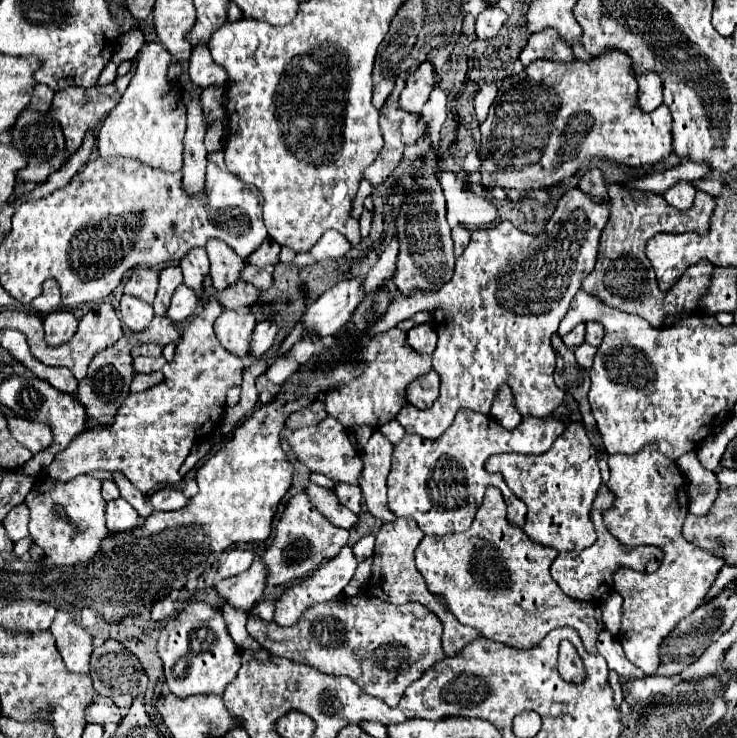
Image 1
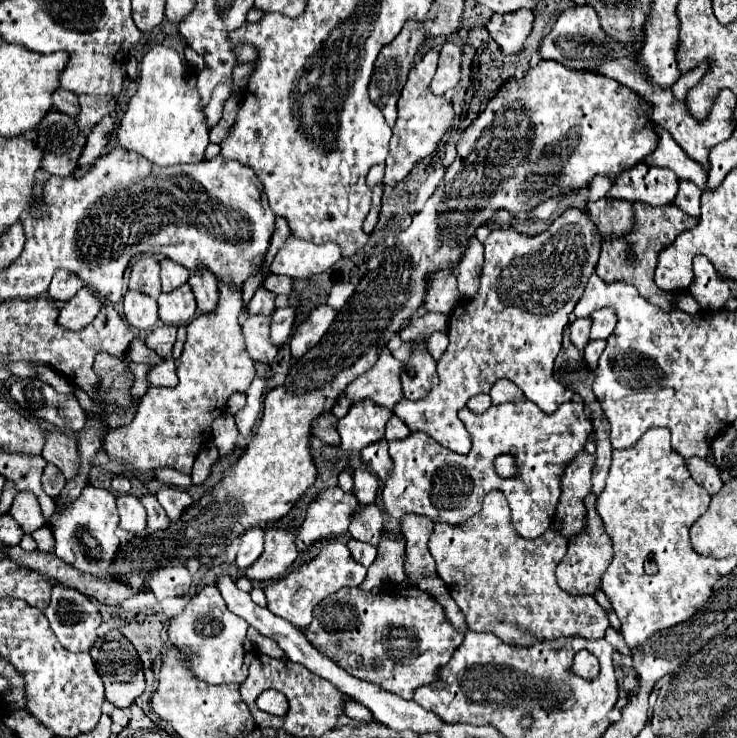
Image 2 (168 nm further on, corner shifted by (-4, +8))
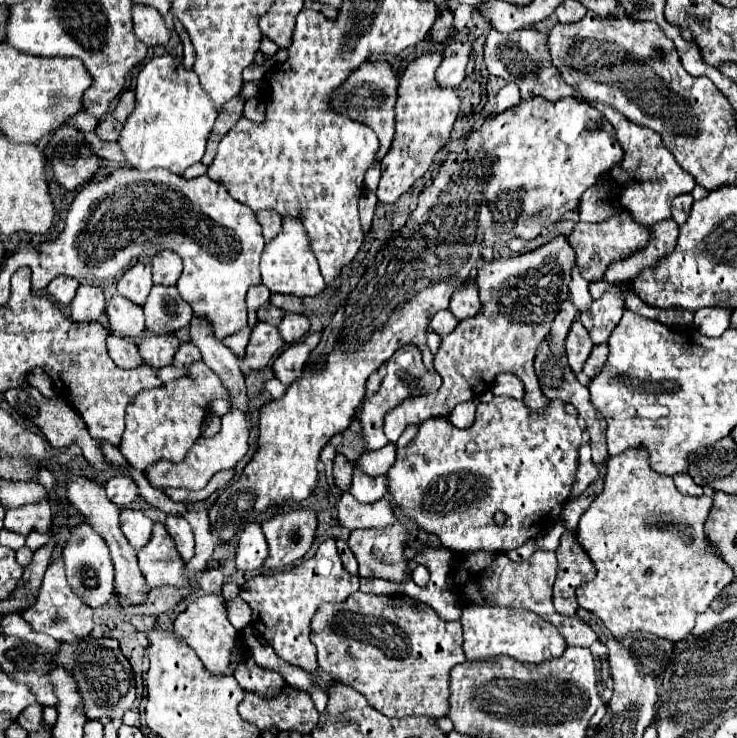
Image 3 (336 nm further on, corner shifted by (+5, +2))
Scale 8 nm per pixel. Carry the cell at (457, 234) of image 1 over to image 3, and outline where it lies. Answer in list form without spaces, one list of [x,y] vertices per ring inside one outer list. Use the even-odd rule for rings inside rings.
[[[462,283],[450,299],[450,311],[458,319],[468,319],[480,311],[480,299],[478,299],[478,289],[472,283]]]

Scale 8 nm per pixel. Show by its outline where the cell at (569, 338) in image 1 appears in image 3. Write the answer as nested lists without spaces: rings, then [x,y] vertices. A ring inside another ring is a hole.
[[[574,321],[570,327],[570,333],[566,337],[566,353],[568,353],[568,363],[574,373],[582,371],[584,359],[588,359],[588,351],[592,351],[594,343],[588,337],[588,331],[580,321]]]

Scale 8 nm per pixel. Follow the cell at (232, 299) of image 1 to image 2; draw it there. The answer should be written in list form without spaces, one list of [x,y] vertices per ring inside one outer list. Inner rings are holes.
[[[259,287],[251,299],[247,313],[251,315],[271,315],[275,309],[275,293],[269,293],[265,287]]]

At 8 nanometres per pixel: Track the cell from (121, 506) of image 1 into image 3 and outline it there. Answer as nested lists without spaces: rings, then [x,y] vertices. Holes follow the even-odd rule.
[[[120,509],[120,529],[128,543],[138,551],[142,549],[152,533],[152,519],[136,509]]]

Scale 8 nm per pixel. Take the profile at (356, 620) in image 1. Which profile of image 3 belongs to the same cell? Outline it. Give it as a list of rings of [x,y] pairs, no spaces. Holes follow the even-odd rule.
[[[356,593],[350,597],[348,603],[320,605],[312,617],[310,641],[318,649],[318,669],[328,673],[334,681],[362,693],[366,701],[386,717],[444,717],[448,713],[448,673],[454,665],[466,661],[460,621],[444,621],[432,607],[400,593]]]

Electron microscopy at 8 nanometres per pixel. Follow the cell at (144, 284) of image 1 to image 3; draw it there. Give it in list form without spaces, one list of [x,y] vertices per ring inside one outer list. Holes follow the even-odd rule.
[[[136,263],[118,281],[118,293],[138,305],[146,303],[150,289],[152,289],[150,263]]]

